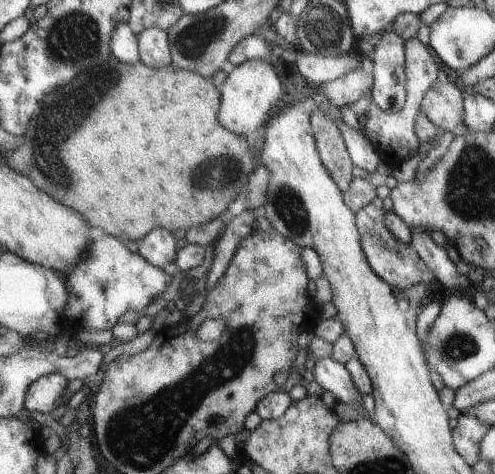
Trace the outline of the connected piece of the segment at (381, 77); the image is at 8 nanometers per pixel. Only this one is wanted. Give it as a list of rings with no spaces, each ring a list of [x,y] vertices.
[[[392,31],[384,33],[373,46],[373,52],[365,55],[373,64],[369,96],[383,112],[397,112],[404,103],[403,42]]]

